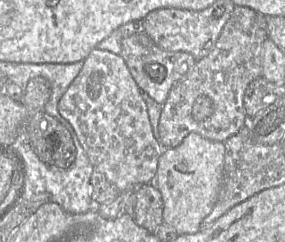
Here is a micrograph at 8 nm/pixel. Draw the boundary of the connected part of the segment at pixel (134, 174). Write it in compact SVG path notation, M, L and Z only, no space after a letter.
M93 49L66 92L58 111L74 129L90 163L119 192L133 191L152 183L158 159L163 152L155 139L142 91L131 76L120 54Z

